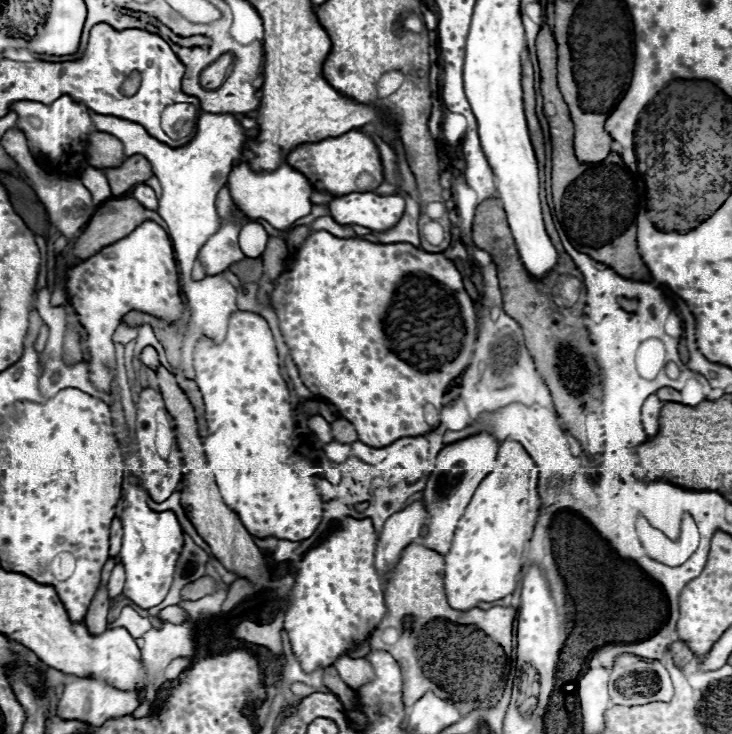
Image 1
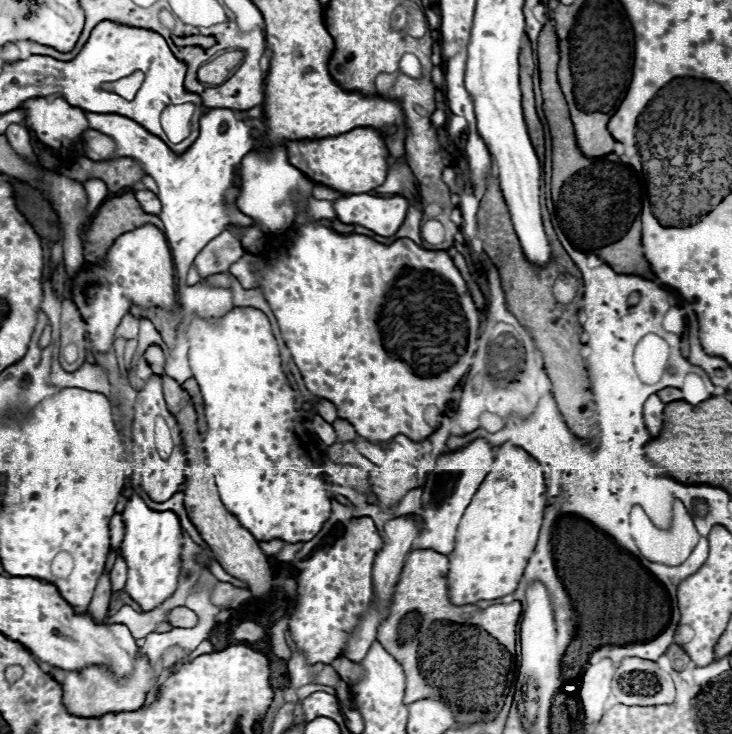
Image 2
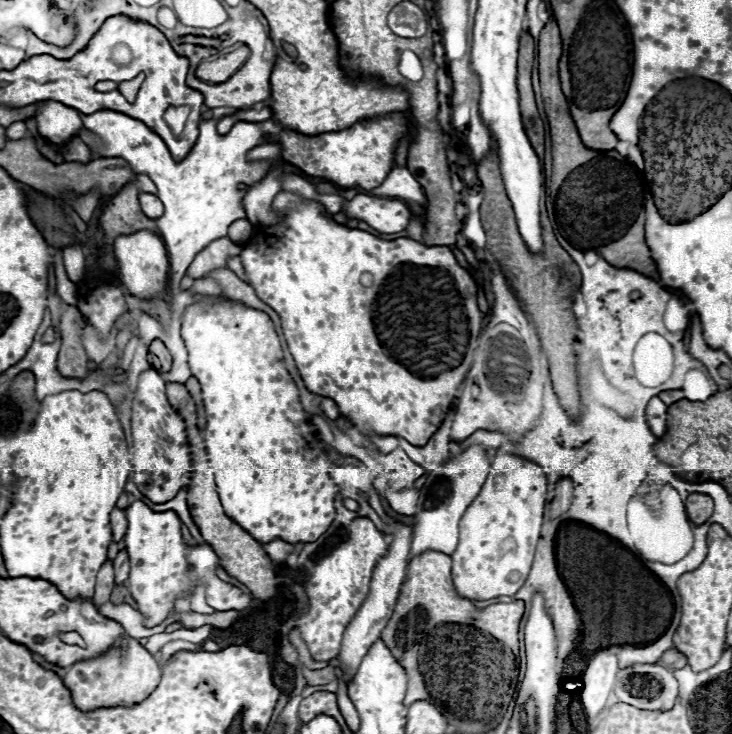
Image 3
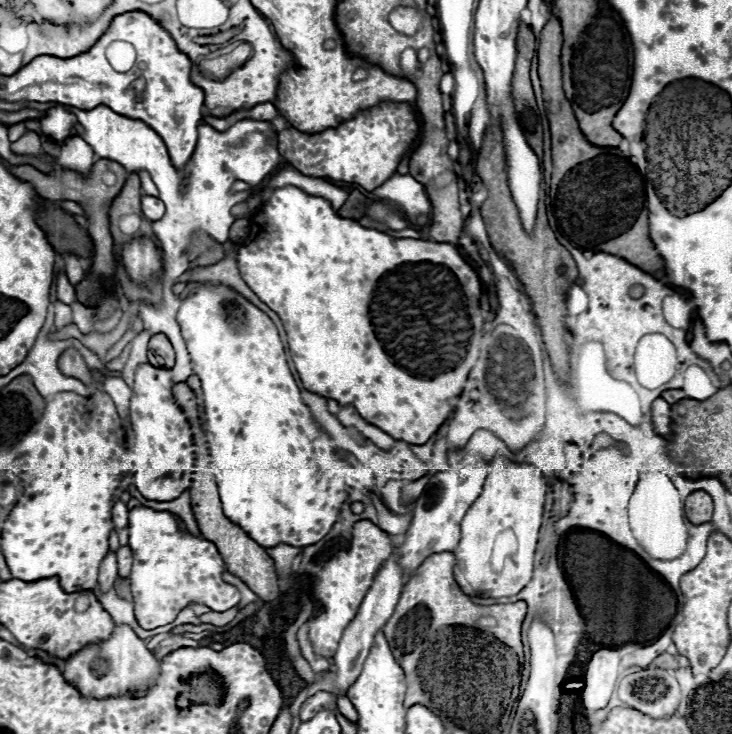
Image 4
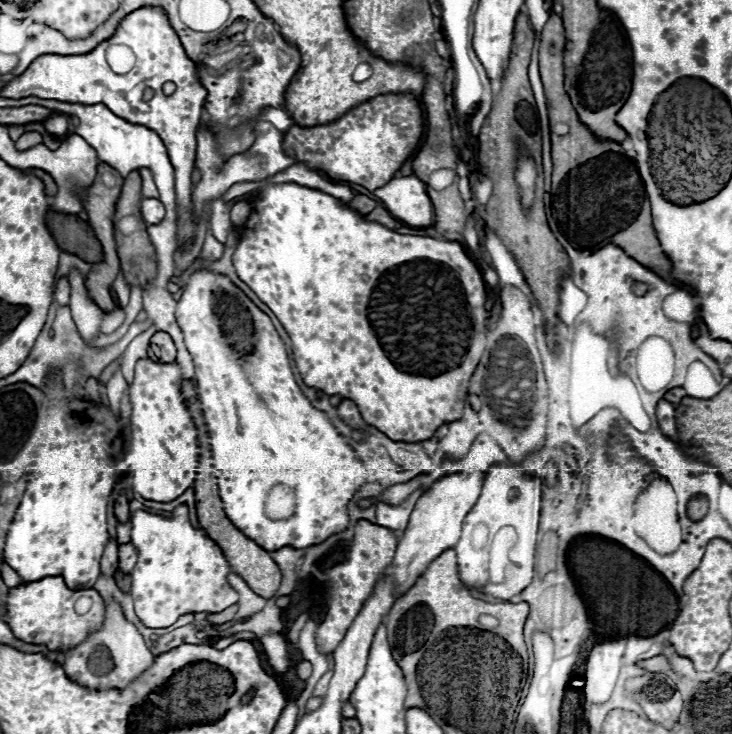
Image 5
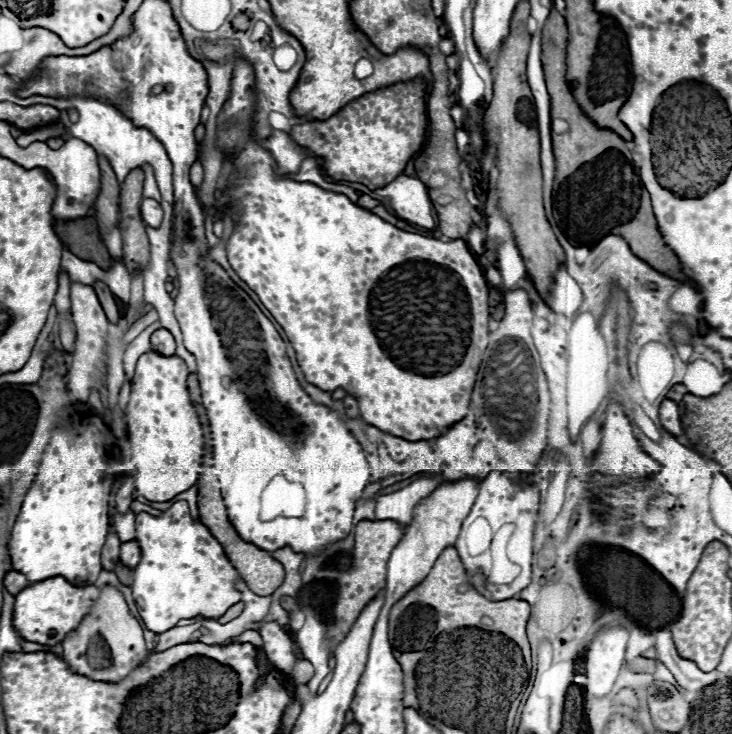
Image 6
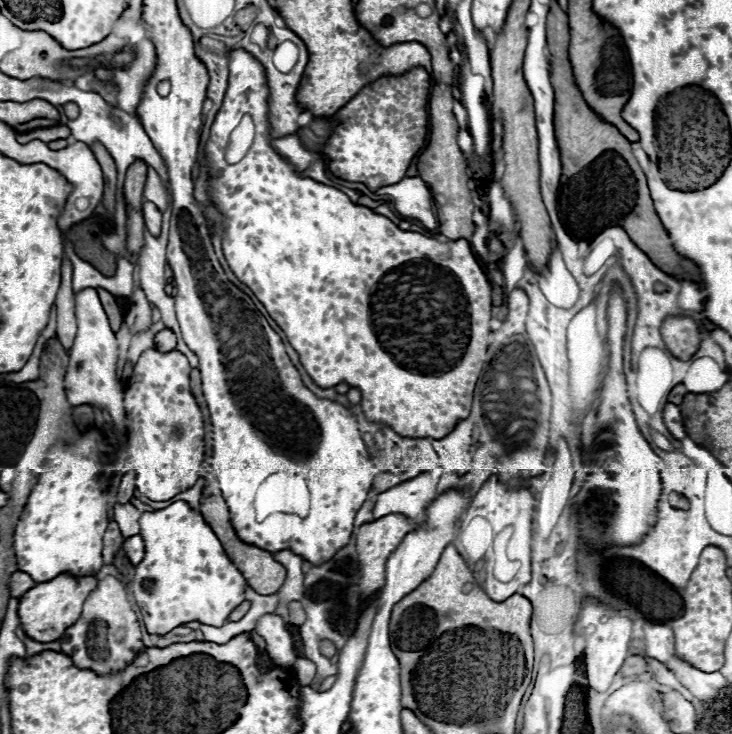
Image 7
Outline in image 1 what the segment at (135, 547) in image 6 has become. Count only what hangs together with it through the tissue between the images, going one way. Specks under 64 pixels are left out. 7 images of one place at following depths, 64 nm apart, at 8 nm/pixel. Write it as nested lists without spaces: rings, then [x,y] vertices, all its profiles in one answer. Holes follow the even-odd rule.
[[[118,562],[116,568],[112,570],[112,576],[108,582],[110,598],[116,598],[118,594],[122,594],[122,586],[124,586],[124,566],[122,566],[122,562]]]

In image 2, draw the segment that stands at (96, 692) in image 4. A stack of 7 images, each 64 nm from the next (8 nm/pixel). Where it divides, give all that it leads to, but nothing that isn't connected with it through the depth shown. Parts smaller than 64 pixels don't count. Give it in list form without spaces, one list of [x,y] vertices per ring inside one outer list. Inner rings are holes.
[[[138,652],[136,660],[134,660],[134,670],[130,676],[126,676],[126,680],[118,680],[114,676],[114,672],[104,666],[86,666],[82,670],[68,672],[64,678],[64,684],[62,684],[64,704],[70,714],[76,714],[82,718],[96,718],[106,712],[138,710],[144,704],[146,694],[154,688],[156,680],[158,680],[158,672],[152,668],[148,656]]]

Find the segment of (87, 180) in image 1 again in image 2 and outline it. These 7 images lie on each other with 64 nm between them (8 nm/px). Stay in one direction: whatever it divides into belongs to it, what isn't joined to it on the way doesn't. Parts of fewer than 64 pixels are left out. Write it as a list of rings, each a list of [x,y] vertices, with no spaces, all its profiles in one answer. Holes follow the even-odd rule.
[[[90,180],[86,184],[86,196],[88,196],[88,214],[94,214],[96,208],[102,204],[102,198],[108,196],[108,190],[104,186],[104,182],[100,180]]]

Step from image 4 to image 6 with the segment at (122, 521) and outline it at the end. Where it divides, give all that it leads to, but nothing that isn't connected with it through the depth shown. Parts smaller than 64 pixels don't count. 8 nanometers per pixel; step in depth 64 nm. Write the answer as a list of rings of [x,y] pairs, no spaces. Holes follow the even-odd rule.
[[[126,478],[126,482],[116,492],[116,510],[118,512],[126,512],[130,508],[132,494],[134,494],[134,480],[132,478]]]

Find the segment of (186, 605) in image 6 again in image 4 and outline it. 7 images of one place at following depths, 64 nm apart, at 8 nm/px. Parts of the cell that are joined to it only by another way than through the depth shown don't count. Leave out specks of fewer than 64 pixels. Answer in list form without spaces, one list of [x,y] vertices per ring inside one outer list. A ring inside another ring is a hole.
[[[136,506],[130,510],[128,530],[128,546],[134,554],[130,584],[136,618],[142,628],[152,630],[170,624],[182,608],[194,602],[204,604],[214,612],[224,612],[240,602],[240,592],[222,580],[225,563],[222,558],[218,560],[218,550],[214,544],[183,531],[179,520],[170,512],[156,512],[146,506]],[[190,558],[196,562],[186,562]]]

